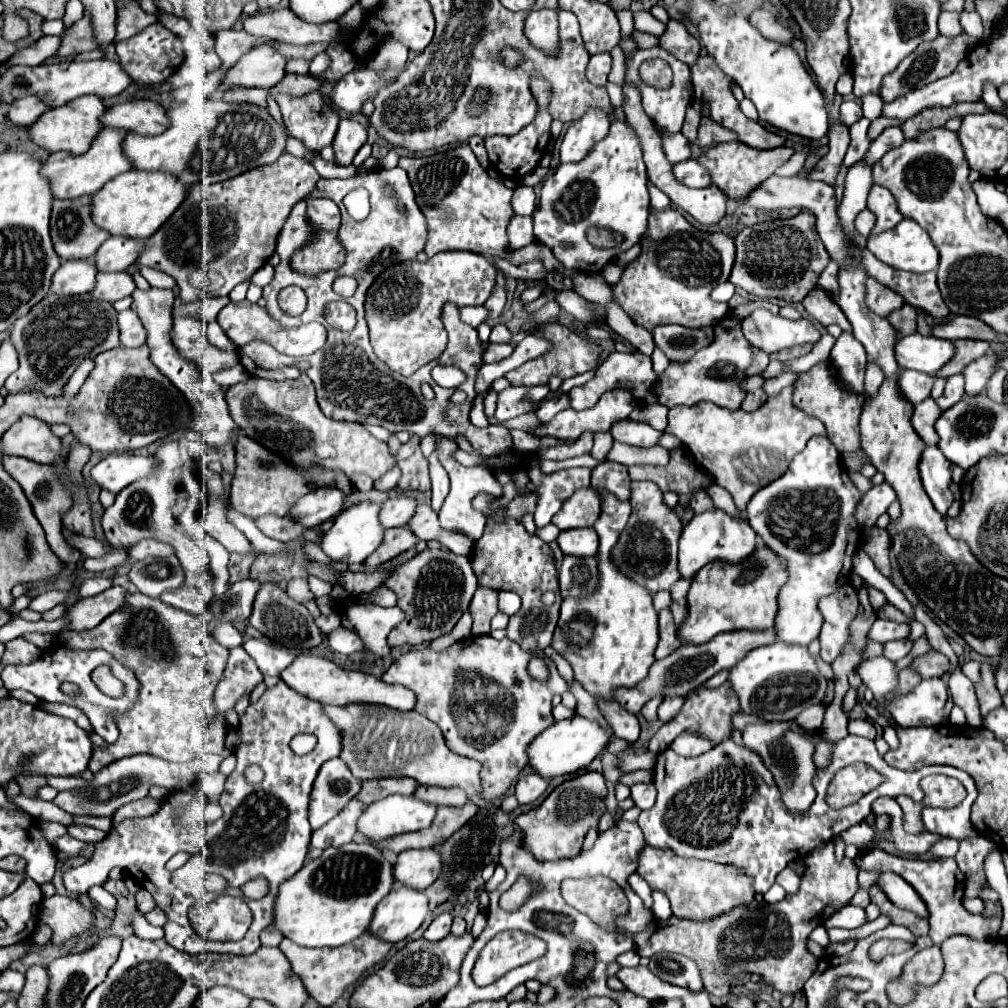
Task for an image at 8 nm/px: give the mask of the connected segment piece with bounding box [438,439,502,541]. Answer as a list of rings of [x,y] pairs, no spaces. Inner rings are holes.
[[[440,439],[440,443],[438,443],[440,463],[444,465],[444,469],[446,469],[448,475],[450,475],[450,493],[448,493],[448,497],[446,497],[446,501],[444,501],[444,505],[442,505],[440,513],[438,513],[438,517],[440,517],[440,525],[442,525],[444,529],[460,531],[460,533],[464,533],[466,537],[470,537],[472,541],[476,541],[478,537],[482,537],[482,531],[484,531],[484,525],[486,525],[486,517],[484,517],[480,511],[472,509],[472,499],[474,499],[474,495],[478,495],[478,493],[490,493],[490,495],[502,497],[502,487],[498,485],[498,481],[494,479],[494,475],[492,475],[488,469],[484,469],[484,467],[464,467],[464,465],[460,465],[458,461],[454,461],[452,453],[454,453],[456,449],[458,449],[458,447],[456,447],[456,443],[454,443],[452,439]]]

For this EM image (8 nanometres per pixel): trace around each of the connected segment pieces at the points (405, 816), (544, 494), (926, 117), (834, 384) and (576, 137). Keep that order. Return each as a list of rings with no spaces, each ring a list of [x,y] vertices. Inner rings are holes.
[[[390,795],[364,809],[362,817],[358,819],[358,833],[368,841],[380,841],[400,833],[428,829],[434,817],[434,803],[426,803],[416,795]]]
[[[534,459],[534,463],[530,465],[528,475],[538,485],[538,507],[534,513],[534,521],[538,527],[546,527],[552,523],[552,517],[560,511],[564,499],[570,497],[574,489],[590,485],[590,469],[574,467],[544,475],[538,467],[538,459]]]
[[[976,101],[976,103],[958,103],[958,105],[950,105],[950,107],[932,107],[932,109],[924,109],[922,113],[906,119],[906,123],[902,125],[902,131],[906,137],[918,137],[920,133],[932,129],[932,127],[944,127],[948,119],[952,117],[964,117],[968,113],[988,113],[992,111],[984,101]]]
[[[818,363],[814,365],[810,371],[806,373],[800,373],[798,381],[794,383],[796,391],[794,391],[794,403],[804,409],[808,415],[812,417],[818,417],[826,431],[828,431],[828,439],[836,445],[836,449],[840,453],[846,453],[846,451],[854,451],[860,447],[860,433],[858,433],[858,417],[860,417],[860,411],[862,411],[862,403],[864,403],[864,397],[856,397],[854,393],[850,391],[844,391],[840,381],[836,377],[830,375],[830,371],[826,369],[824,363]]]
[[[588,109],[578,121],[574,121],[566,135],[564,141],[560,145],[560,161],[562,163],[576,163],[582,157],[586,157],[586,153],[590,151],[590,147],[604,139],[608,129],[610,129],[610,113],[604,109]]]

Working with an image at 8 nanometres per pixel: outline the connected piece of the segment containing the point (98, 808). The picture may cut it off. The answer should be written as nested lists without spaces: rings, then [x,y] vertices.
[[[134,755],[134,757],[124,757],[122,761],[114,761],[114,765],[104,767],[100,773],[94,773],[94,781],[78,791],[64,791],[58,793],[54,803],[68,811],[70,815],[90,815],[90,817],[112,817],[116,809],[122,805],[144,799],[148,795],[148,789],[152,785],[174,789],[180,783],[180,773],[182,765],[172,763],[160,757],[150,757],[150,755]]]

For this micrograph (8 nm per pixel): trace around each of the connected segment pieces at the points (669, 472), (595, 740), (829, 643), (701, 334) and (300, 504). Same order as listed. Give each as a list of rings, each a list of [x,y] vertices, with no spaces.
[[[688,449],[670,451],[670,463],[666,466],[632,465],[628,475],[632,479],[650,479],[658,483],[662,491],[674,491],[680,495],[680,503],[688,503],[694,489],[704,489],[712,483],[712,475],[690,457]]]
[[[574,715],[570,719],[556,721],[544,733],[540,733],[530,743],[528,757],[536,773],[540,773],[542,777],[558,777],[566,773],[576,773],[578,769],[584,769],[586,765],[590,765],[590,761],[598,757],[608,743],[610,743],[610,733],[598,721],[590,721],[586,717]]]
[[[844,585],[834,595],[820,599],[818,603],[824,625],[820,631],[820,657],[826,663],[834,663],[836,657],[842,655],[846,643],[850,641],[850,623],[858,615],[858,597],[852,585]]]
[[[658,325],[652,331],[654,343],[662,343],[662,351],[670,361],[686,363],[698,349],[714,341],[714,329],[686,329],[680,325]]]
[[[318,487],[304,495],[290,511],[290,517],[302,525],[318,527],[320,523],[336,517],[346,505],[346,493],[336,487]]]

